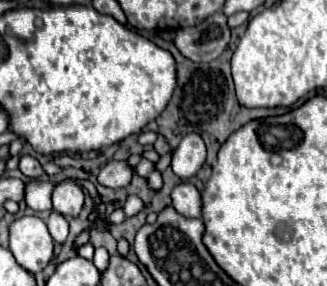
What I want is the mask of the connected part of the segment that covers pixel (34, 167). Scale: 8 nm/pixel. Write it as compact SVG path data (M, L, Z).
M22 156L20 158L20 170L24 176L28 178L40 178L44 174L40 162L34 158L34 156Z

